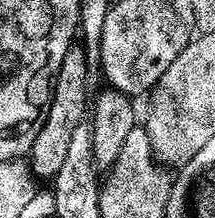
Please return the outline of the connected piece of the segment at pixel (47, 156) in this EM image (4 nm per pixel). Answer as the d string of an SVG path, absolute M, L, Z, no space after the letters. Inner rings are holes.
M72 45L67 49L67 55L63 59L57 80L54 83L53 97L49 108L46 109L46 120L43 121L42 128L39 129L38 136L35 137L32 150L27 155L32 172L38 180L49 181L52 180L55 173L59 173L75 125L79 125L86 118L89 103L89 96L87 97L89 71L91 71L91 64L85 56L84 46Z

